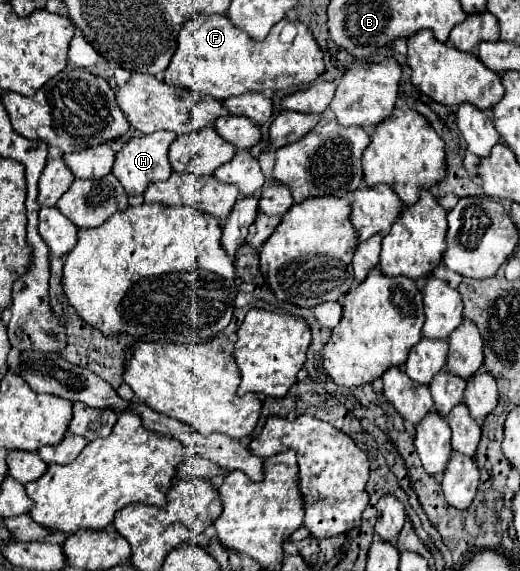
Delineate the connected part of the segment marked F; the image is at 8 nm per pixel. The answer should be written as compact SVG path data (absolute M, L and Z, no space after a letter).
M196 16L196 20L188 20L180 30L176 52L164 72L164 82L188 89L192 96L224 100L250 90L286 90L290 86L308 84L322 72L322 50L308 26L300 20L290 22L284 18L272 26L266 40L256 42L226 16Z

